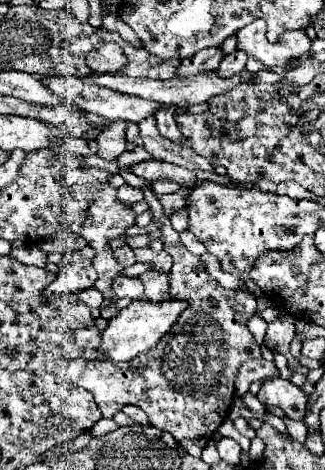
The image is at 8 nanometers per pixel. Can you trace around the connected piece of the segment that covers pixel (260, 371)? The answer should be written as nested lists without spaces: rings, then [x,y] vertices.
[[[249,359],[245,361],[241,367],[239,367],[239,373],[237,373],[237,379],[235,379],[235,387],[237,387],[237,395],[243,397],[247,393],[247,387],[253,383],[253,381],[265,381],[273,375],[279,375],[277,367],[273,361],[267,361],[267,359]]]

